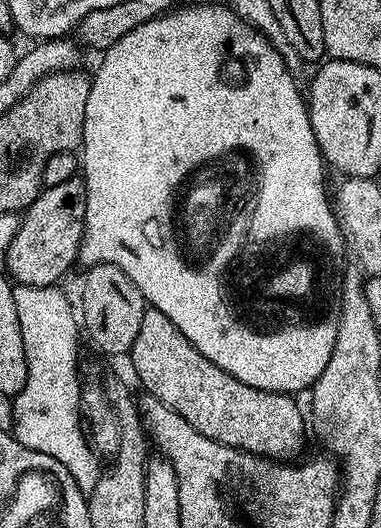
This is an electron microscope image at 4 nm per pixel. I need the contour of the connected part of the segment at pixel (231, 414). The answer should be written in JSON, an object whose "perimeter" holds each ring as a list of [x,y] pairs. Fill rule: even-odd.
{"perimeter":[[[145,309],[130,351],[131,358],[132,370],[144,385],[143,389],[194,424],[202,436],[269,460],[301,457],[306,414],[300,411],[297,399],[291,394],[259,390],[251,382],[238,380],[230,372],[218,368],[218,364],[206,360],[162,312]]]}

